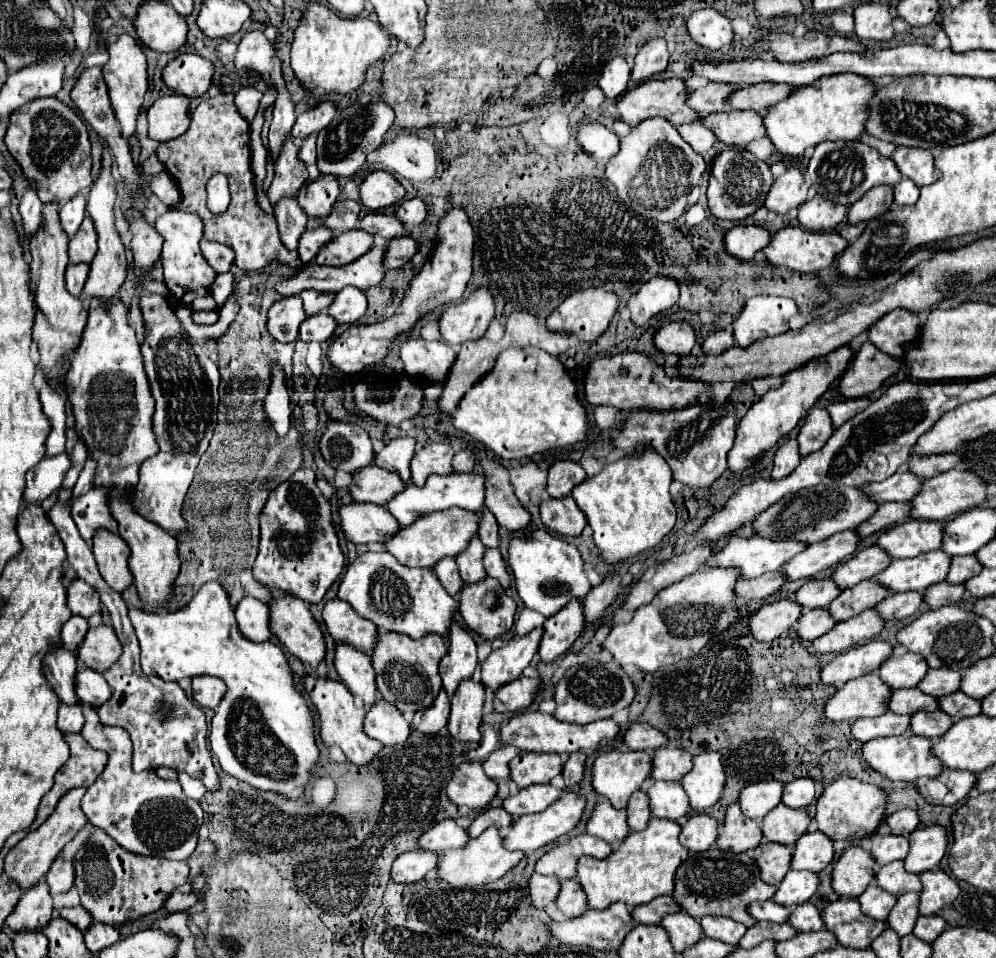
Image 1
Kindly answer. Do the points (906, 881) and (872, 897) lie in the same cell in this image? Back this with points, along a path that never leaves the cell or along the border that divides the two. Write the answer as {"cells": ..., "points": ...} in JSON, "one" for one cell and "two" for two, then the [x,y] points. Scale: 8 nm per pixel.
{"cells":"two","points":[[875,882],[882,889],[885,889],[887,892],[892,893],[892,895],[895,895],[897,898]]}

